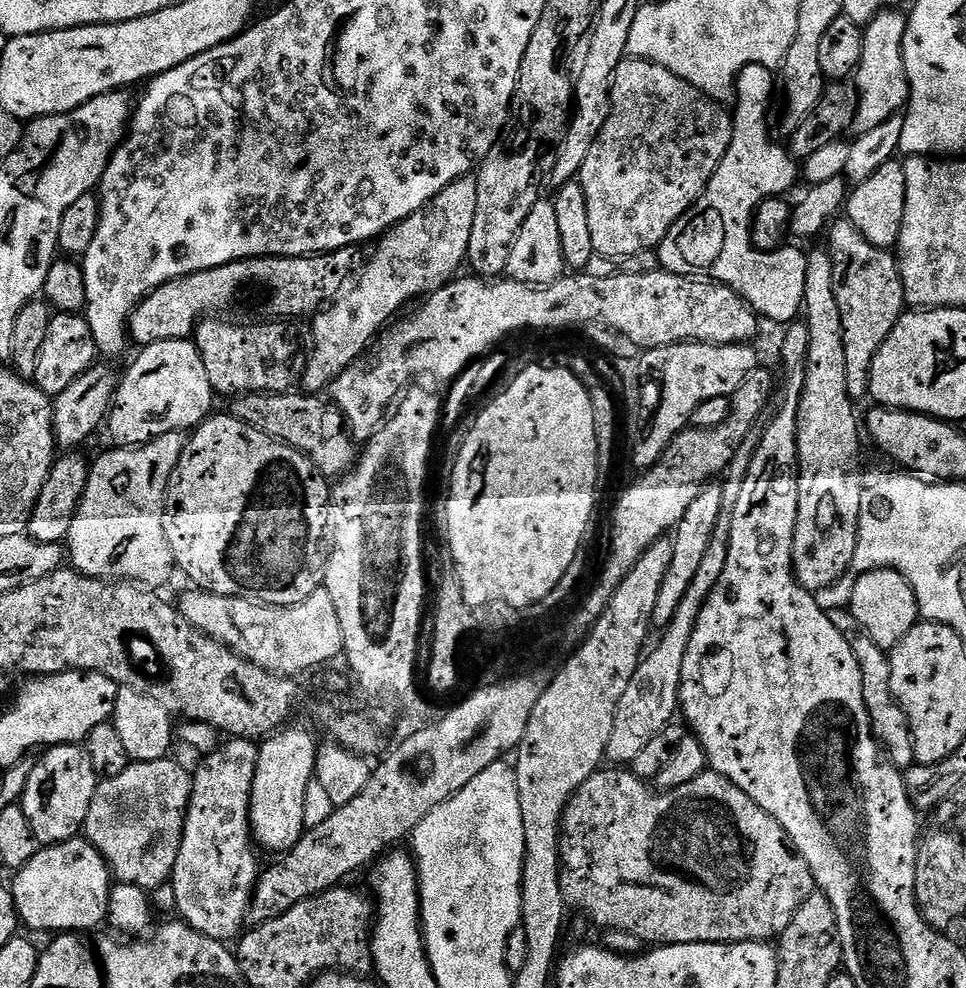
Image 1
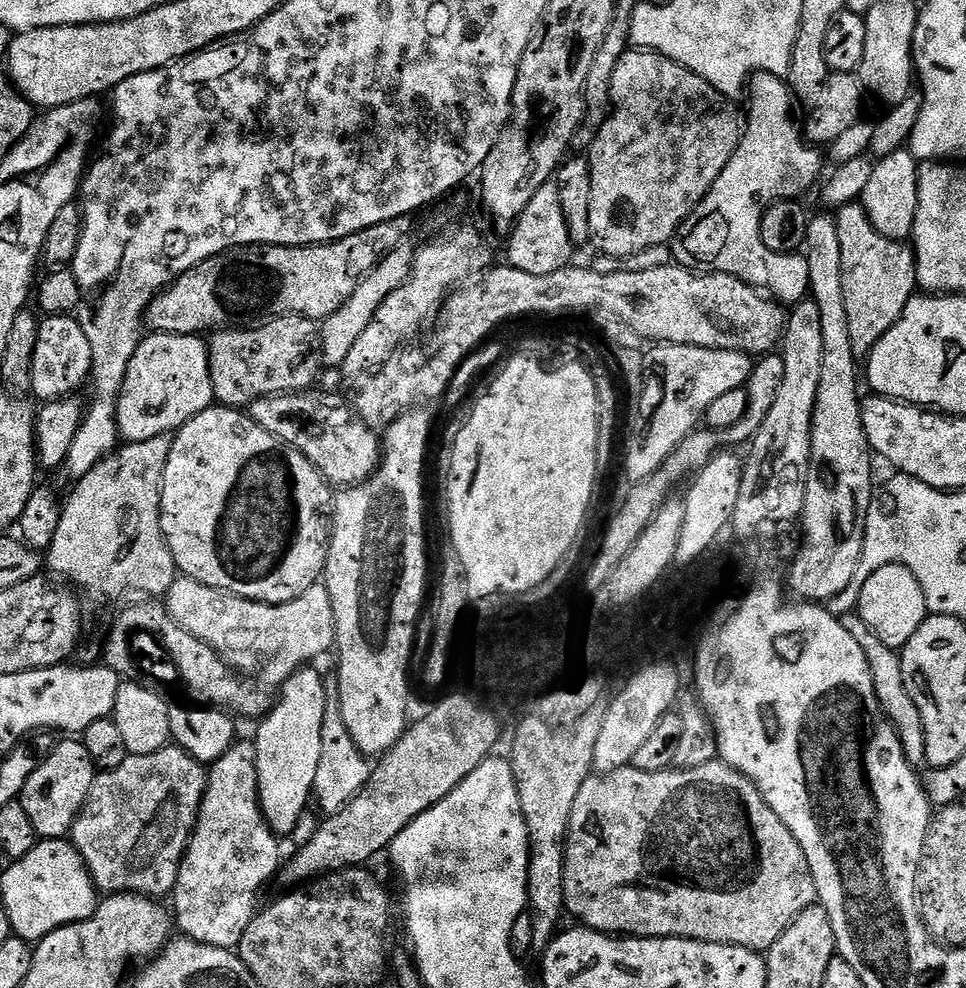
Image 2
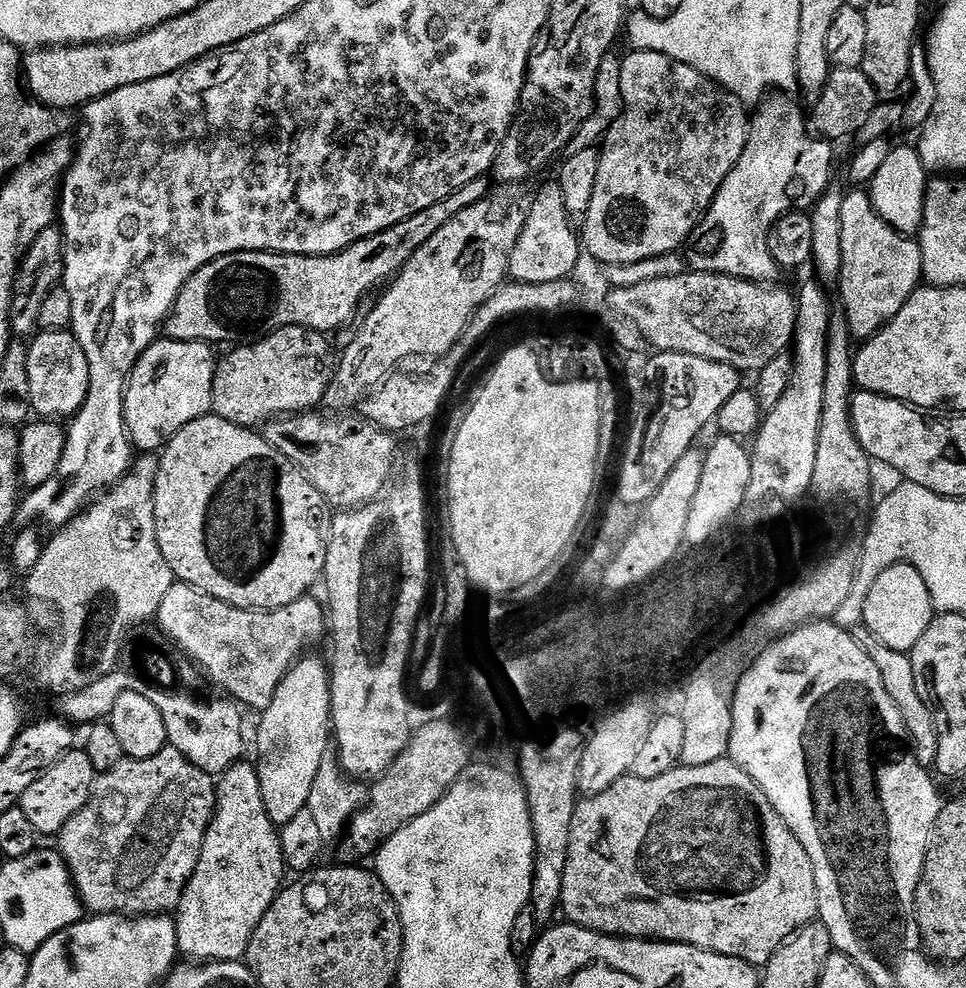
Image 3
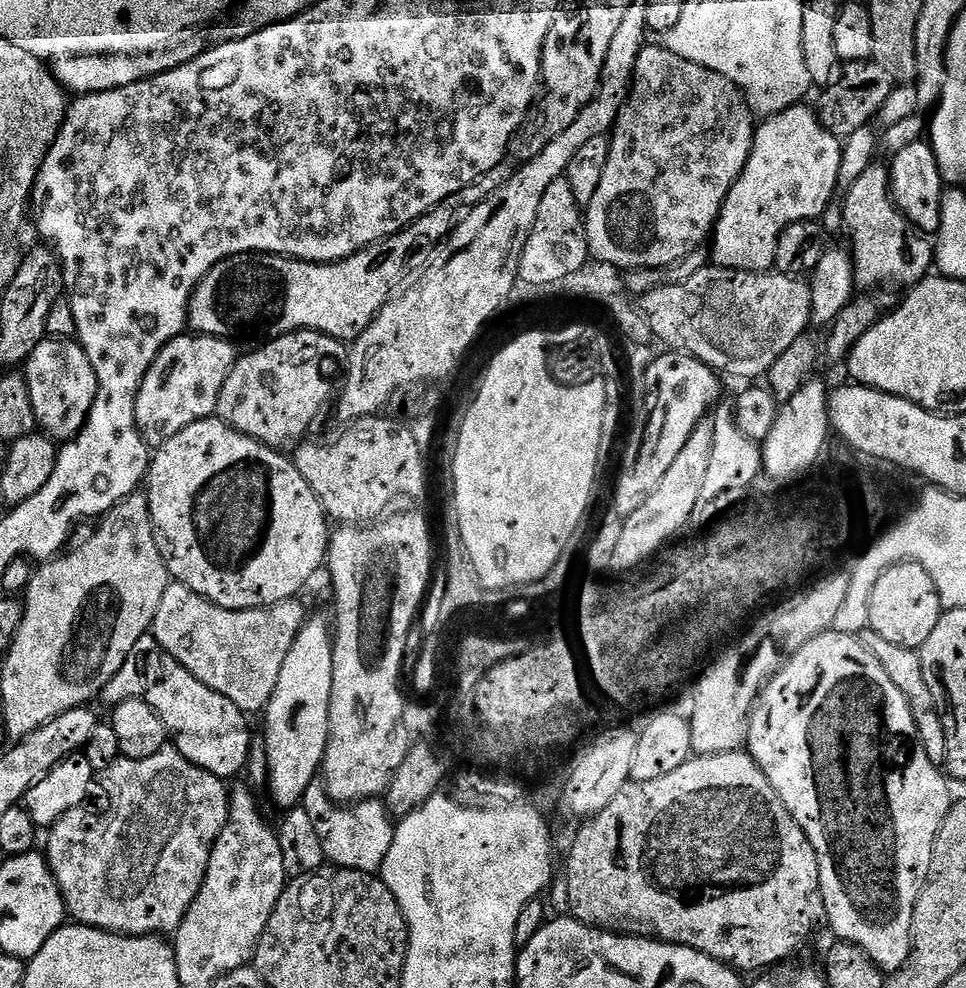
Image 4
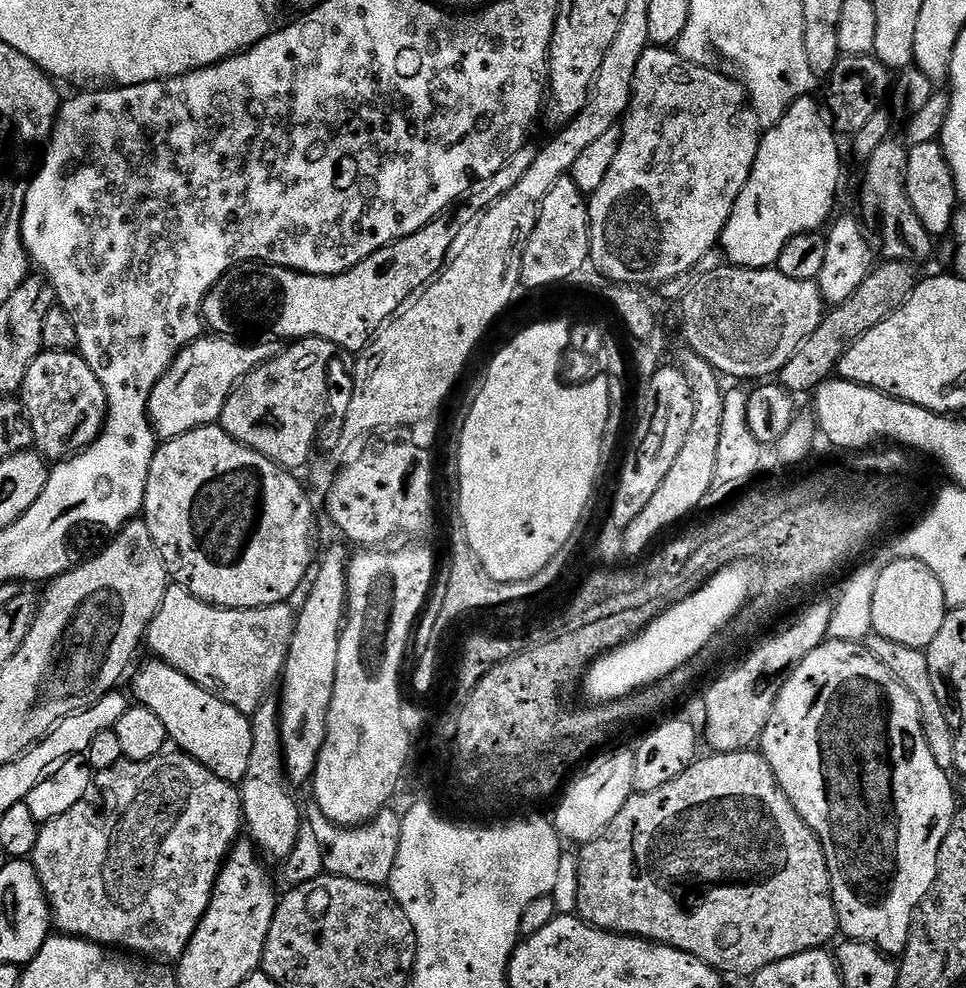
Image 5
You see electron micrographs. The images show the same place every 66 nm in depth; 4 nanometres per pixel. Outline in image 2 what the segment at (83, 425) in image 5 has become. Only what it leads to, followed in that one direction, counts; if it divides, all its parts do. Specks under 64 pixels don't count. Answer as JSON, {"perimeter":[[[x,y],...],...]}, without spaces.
{"perimeter":[[[50,316],[41,323],[38,346],[34,346],[34,382],[32,396],[40,402],[69,399],[89,383],[92,374],[90,344],[82,334],[79,319],[72,316]]]}

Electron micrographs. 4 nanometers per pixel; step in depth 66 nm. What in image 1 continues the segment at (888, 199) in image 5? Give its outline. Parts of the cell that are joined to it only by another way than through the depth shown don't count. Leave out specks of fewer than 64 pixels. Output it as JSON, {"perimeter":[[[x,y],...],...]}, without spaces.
{"perimeter":[[[847,218],[837,219],[827,236],[827,250],[834,262],[838,310],[842,310],[846,382],[853,401],[860,402],[863,396],[869,395],[870,370],[882,342],[886,342],[890,330],[894,330],[906,311],[900,261],[889,249],[871,244]]]}

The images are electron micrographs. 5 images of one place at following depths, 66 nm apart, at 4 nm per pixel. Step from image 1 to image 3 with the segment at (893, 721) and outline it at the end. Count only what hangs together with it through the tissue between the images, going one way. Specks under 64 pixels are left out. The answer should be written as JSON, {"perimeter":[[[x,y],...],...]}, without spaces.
{"perimeter":[[[857,626],[851,629],[851,634],[858,642],[858,646],[862,646],[862,650],[866,650],[866,654],[870,654],[874,666],[878,666],[878,674],[882,674],[882,683],[886,686],[890,698],[894,698],[894,706],[898,706],[898,714],[902,714],[904,725],[910,737],[910,747],[915,752],[918,762],[923,768],[935,769],[938,758],[936,727],[926,702],[922,702],[922,698],[918,695],[918,685],[914,682],[914,666],[911,655],[907,652],[890,650],[890,646],[886,646],[878,638],[874,638],[872,631],[866,627]]]}

